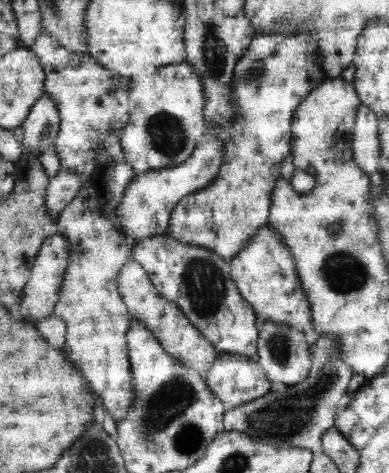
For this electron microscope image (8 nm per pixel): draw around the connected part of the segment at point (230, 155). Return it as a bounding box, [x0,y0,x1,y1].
[167,30,327,263]

